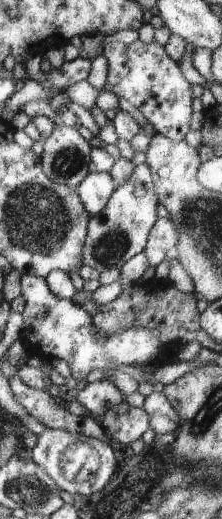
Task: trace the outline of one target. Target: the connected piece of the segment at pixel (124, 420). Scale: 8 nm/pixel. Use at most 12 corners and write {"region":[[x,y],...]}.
{"region":[[117,405],[99,419],[110,439],[131,445],[149,429],[143,408]]}

